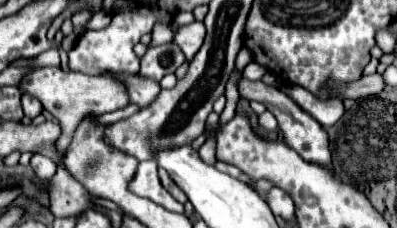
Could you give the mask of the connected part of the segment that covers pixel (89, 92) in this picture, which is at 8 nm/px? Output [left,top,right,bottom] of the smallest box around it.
[20,66,130,150]

